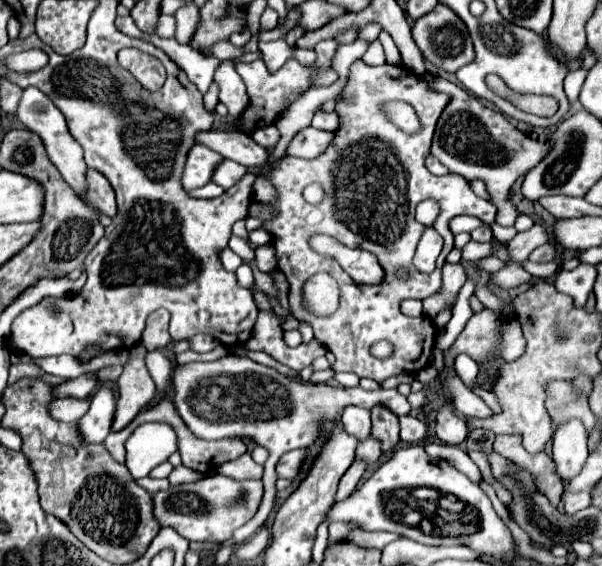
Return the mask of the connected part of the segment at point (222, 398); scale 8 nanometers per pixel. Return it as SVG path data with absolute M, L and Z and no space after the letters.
M226 355L212 363L186 363L176 365L174 375L174 395L172 401L176 411L188 429L202 439L226 439L226 437L248 437L254 443L268 449L270 457L266 461L262 482L264 494L258 511L254 517L233 533L237 543L243 543L255 534L271 513L276 496L275 483L278 479L274 469L278 459L300 447L308 447L320 435L320 429L332 425L332 421L340 419L340 411L346 405L374 407L376 403L384 403L396 415L408 415L412 411L408 399L398 393L398 389L376 389L366 391L362 387L332 387L326 383L320 385L304 385L296 379L280 375L276 369L254 363L248 357Z

